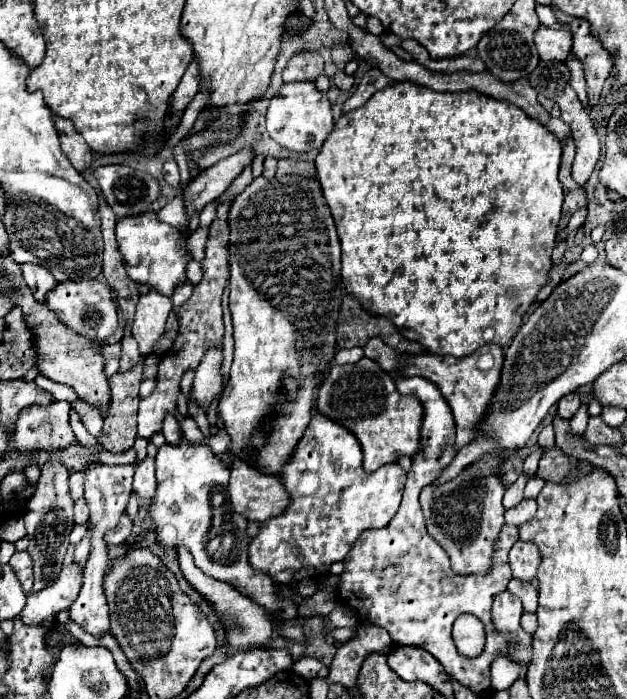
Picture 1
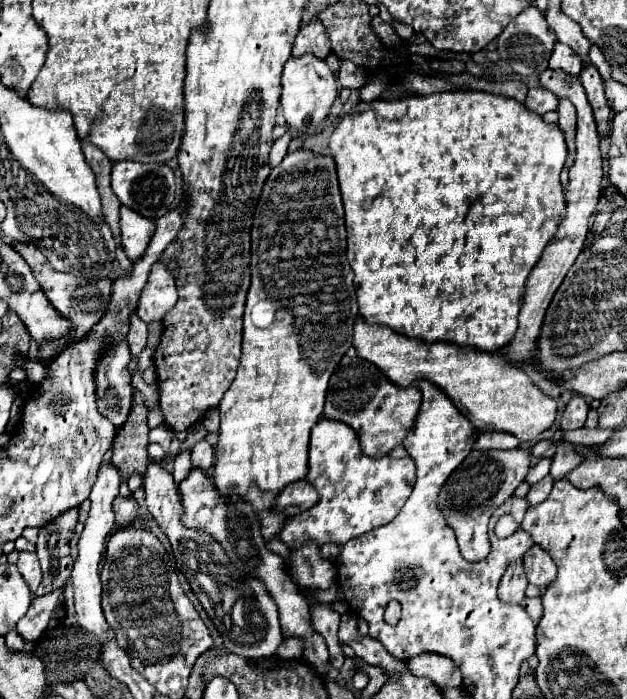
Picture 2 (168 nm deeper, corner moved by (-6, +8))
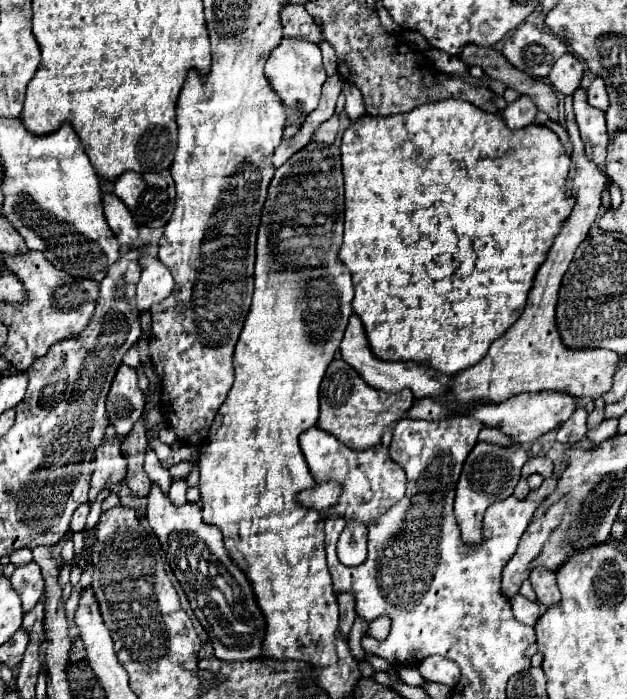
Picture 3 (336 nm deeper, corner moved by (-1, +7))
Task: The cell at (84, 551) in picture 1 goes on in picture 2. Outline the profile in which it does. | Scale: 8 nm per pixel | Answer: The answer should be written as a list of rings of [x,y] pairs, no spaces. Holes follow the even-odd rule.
[[[107,461],[99,469],[99,477],[93,485],[93,491],[89,495],[91,499],[91,511],[89,519],[85,523],[85,529],[79,539],[79,557],[75,559],[73,573],[71,573],[71,583],[75,587],[75,613],[77,613],[77,625],[83,627],[85,631],[91,631],[99,637],[99,645],[103,647],[107,641],[107,631],[109,625],[105,621],[105,615],[101,611],[101,581],[99,581],[99,561],[103,555],[103,549],[107,545],[109,535],[115,529],[115,515],[113,515],[113,499],[119,495],[119,485],[121,485],[121,475],[119,469]]]

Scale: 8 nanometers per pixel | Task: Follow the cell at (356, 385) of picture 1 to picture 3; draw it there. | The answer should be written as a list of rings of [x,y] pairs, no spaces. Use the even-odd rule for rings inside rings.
[[[334,360],[320,384],[320,418],[318,428],[334,434],[352,450],[368,450],[380,444],[380,438],[386,428],[402,420],[414,404],[414,396],[404,394],[386,394],[368,386],[360,374],[346,364],[344,360]]]

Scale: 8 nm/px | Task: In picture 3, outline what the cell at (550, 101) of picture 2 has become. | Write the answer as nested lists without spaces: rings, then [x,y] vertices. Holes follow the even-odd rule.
[[[520,96],[516,102],[508,104],[506,110],[502,112],[506,116],[508,128],[524,128],[536,120],[538,108],[528,96]]]

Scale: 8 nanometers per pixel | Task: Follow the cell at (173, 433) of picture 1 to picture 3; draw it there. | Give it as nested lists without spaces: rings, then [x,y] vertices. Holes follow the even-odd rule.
[[[174,478],[168,496],[170,496],[170,500],[172,500],[176,506],[180,506],[180,504],[186,504],[186,490],[188,490],[186,480],[184,480],[184,478]]]

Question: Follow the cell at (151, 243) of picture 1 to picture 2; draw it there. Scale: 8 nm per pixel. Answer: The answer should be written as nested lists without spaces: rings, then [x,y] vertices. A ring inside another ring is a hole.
[[[121,205],[121,247],[131,261],[137,261],[145,253],[153,231],[155,223],[151,219]]]

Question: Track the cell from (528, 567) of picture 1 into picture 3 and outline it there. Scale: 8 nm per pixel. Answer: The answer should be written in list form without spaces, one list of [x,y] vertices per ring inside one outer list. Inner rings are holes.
[[[538,566],[530,572],[528,580],[532,582],[532,588],[534,588],[540,604],[550,606],[550,604],[556,604],[556,600],[560,600],[560,592],[556,586],[556,574],[552,570]]]

